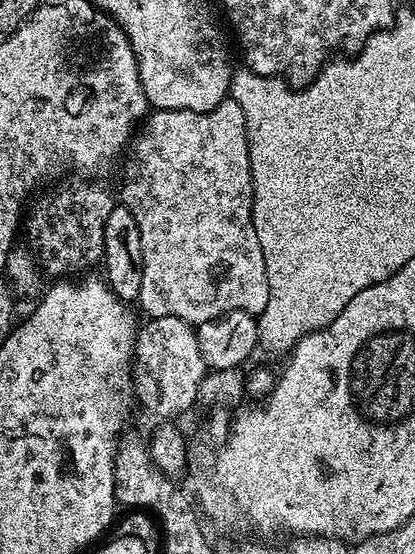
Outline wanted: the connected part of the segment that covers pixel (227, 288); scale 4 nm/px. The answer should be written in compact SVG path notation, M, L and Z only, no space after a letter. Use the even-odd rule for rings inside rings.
M225 100L219 102L210 112L152 110L135 131L127 147L127 154L128 159L124 162L125 186L122 205L130 208L130 212L134 212L134 221L138 223L138 236L142 236L142 292L138 306L145 310L145 315L148 318L178 316L193 324L214 320L235 310L245 310L248 314L259 316L270 300L270 284L266 280L266 260L262 256L262 244L258 244L258 232L254 232L250 148L246 132L246 116L242 116L242 108L238 108L236 102Z

